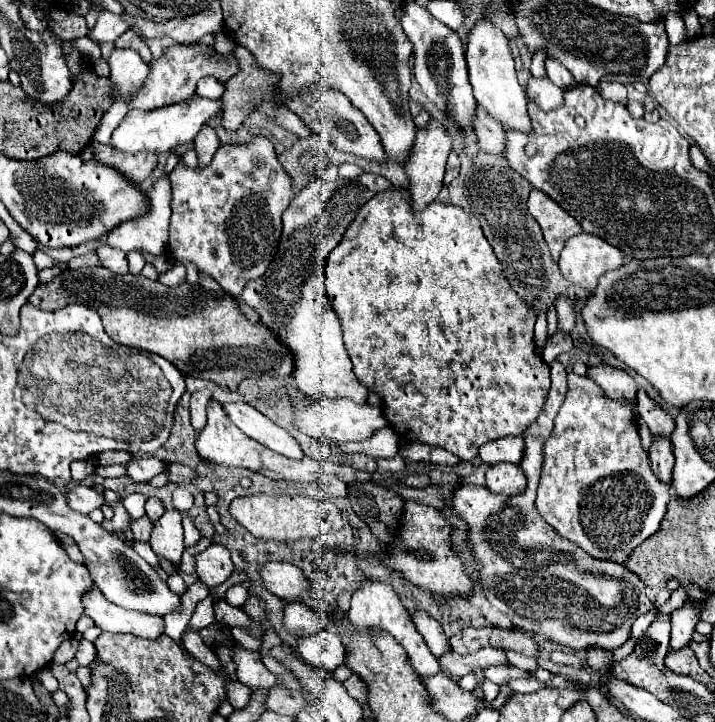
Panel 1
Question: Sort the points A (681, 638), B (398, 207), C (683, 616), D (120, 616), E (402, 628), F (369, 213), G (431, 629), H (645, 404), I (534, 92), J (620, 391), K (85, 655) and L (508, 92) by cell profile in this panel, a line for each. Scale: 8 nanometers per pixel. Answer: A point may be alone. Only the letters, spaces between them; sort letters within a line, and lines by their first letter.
A C
B F
D
E
G
H
I
J
K
L

